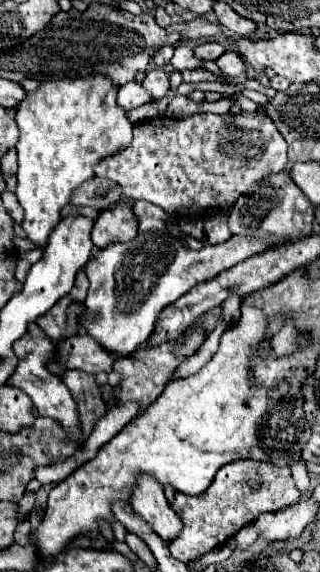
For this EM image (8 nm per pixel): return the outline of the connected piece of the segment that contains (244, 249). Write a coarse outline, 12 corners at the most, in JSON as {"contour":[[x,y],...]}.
{"contour":[[139,233],[89,263],[83,329],[115,355],[273,237],[201,251]]}

